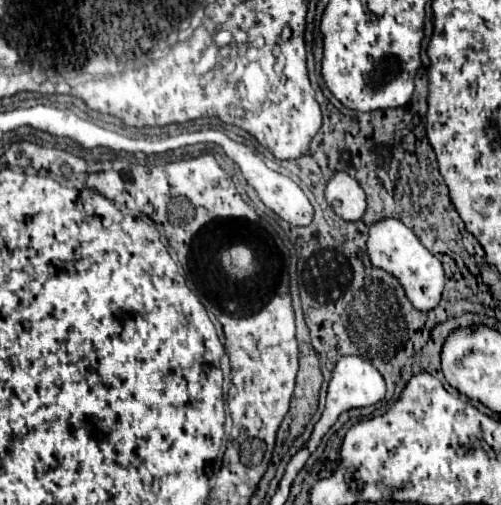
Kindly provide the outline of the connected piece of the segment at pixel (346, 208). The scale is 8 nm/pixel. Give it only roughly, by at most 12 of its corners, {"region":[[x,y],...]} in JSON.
{"region":[[335,173],[325,199],[345,221],[365,213],[365,193],[347,173]]}

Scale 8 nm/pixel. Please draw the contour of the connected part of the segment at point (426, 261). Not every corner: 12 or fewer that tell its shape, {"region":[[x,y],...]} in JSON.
{"region":[[401,219],[369,227],[367,255],[417,311],[439,305],[443,267]]}

